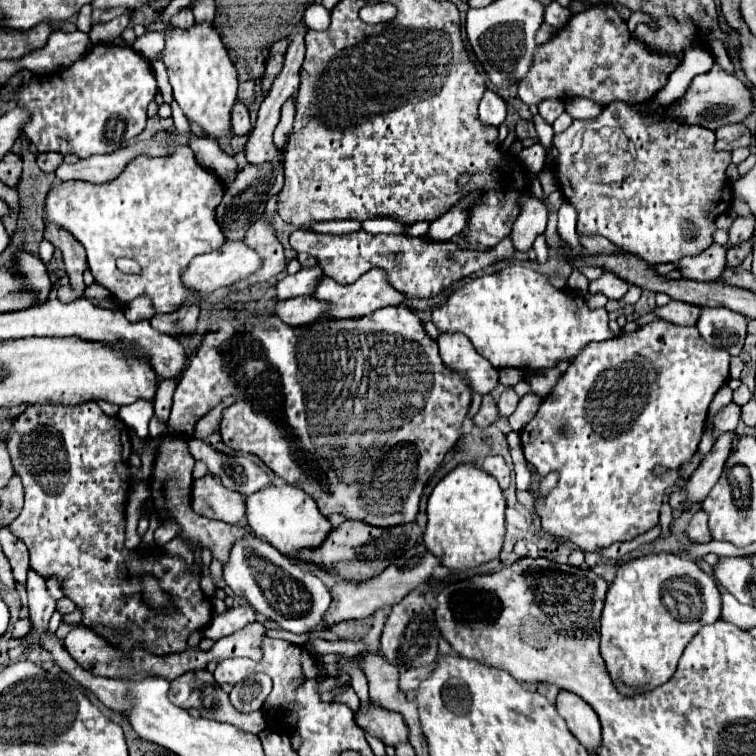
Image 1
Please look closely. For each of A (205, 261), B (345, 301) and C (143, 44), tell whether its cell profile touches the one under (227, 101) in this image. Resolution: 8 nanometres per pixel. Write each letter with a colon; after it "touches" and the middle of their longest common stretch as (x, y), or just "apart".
A: apart
B: apart
C: touches (165, 41)

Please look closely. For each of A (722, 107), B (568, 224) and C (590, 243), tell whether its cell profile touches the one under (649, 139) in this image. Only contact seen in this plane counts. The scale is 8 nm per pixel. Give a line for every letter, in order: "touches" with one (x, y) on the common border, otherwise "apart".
A: touches (686, 124)
B: touches (576, 214)
C: touches (601, 236)

